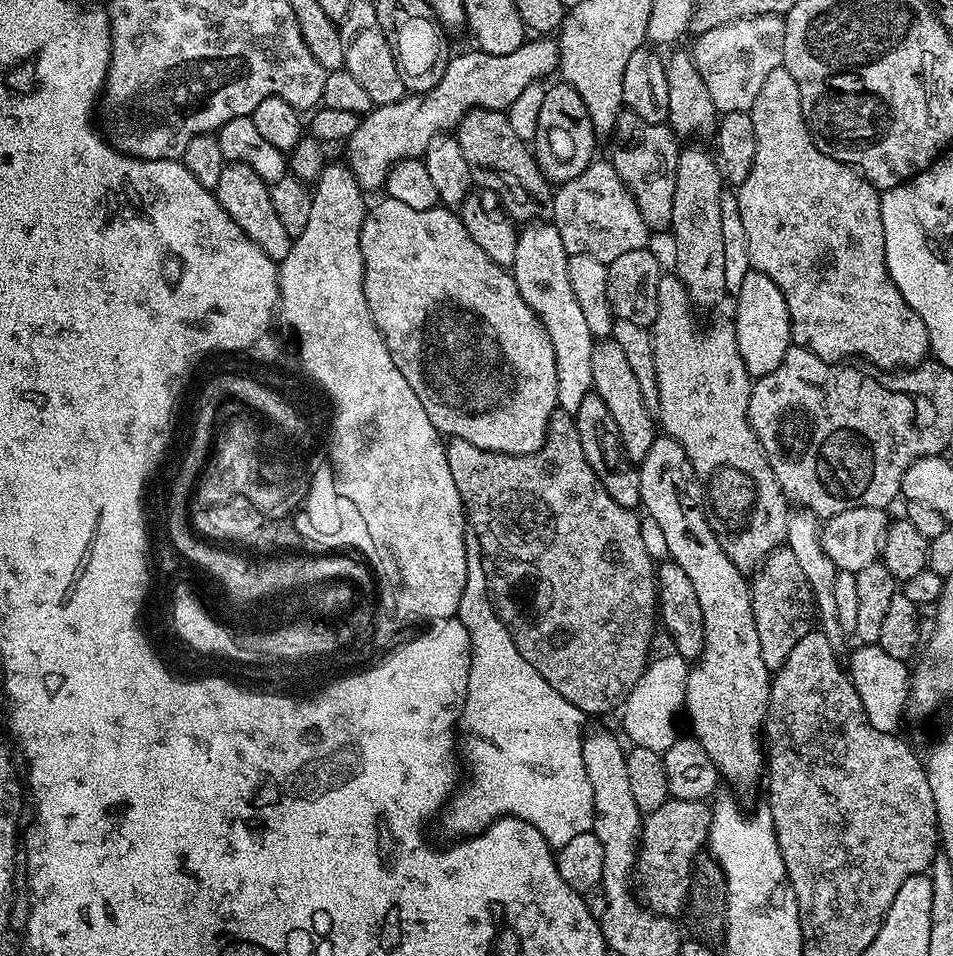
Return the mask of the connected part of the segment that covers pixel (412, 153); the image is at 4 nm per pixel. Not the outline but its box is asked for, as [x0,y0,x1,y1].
[346,38,560,193]

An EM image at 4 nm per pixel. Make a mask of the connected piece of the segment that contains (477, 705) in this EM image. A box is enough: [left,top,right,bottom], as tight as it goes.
[443,530,592,850]

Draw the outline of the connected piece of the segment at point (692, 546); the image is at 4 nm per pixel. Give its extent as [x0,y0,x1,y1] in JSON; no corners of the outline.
[638,434,772,788]

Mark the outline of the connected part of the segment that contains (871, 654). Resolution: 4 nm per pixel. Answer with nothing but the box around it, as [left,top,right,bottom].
[846,644,910,733]

